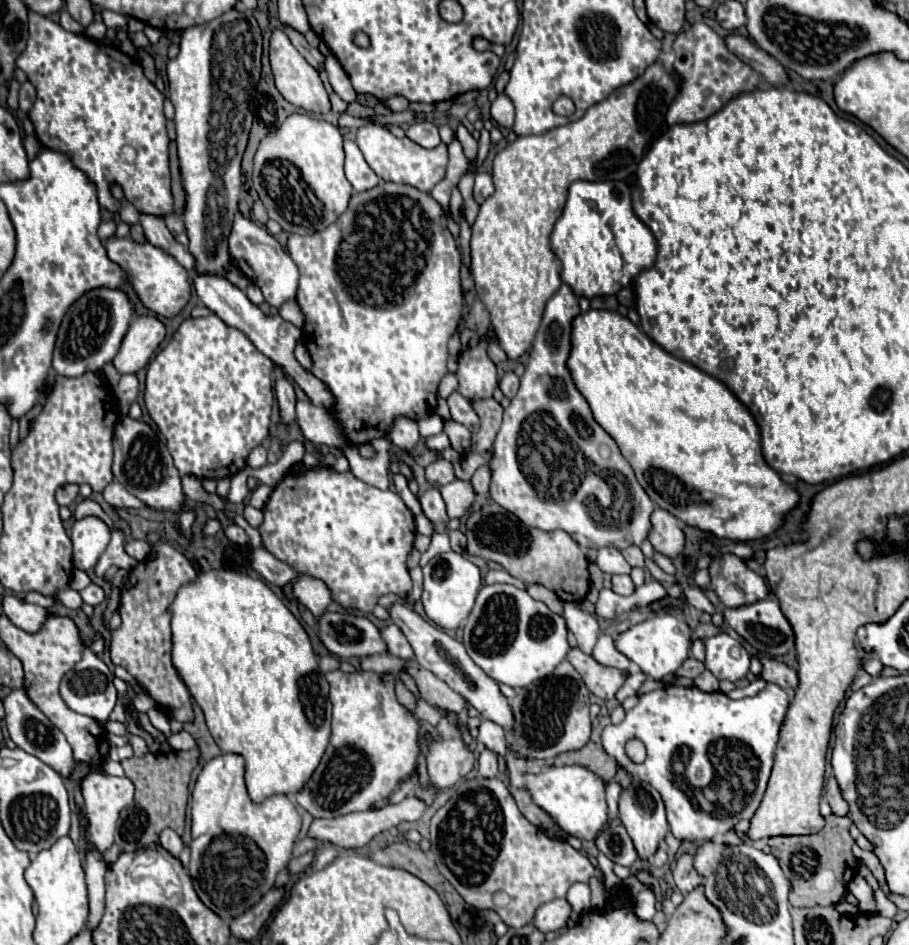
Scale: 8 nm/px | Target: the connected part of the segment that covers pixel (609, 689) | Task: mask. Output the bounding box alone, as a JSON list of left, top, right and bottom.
[567,648,625,700]

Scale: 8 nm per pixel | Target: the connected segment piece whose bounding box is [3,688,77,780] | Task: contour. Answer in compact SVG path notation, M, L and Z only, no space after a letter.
M23 688L19 690L13 690L5 700L5 722L7 722L7 730L9 730L9 736L11 740L25 752L37 756L39 760L43 760L45 764L49 764L51 768L55 768L61 778L69 780L75 766L77 766L77 760L73 758L73 750L69 746L69 742L65 740L63 732L51 724L51 720L29 700L27 692Z

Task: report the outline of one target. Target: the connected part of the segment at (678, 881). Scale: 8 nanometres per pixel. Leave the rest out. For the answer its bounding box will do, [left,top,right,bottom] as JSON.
[673,854,703,894]

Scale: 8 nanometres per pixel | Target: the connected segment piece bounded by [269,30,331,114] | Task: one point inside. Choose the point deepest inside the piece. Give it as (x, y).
(295, 78)

